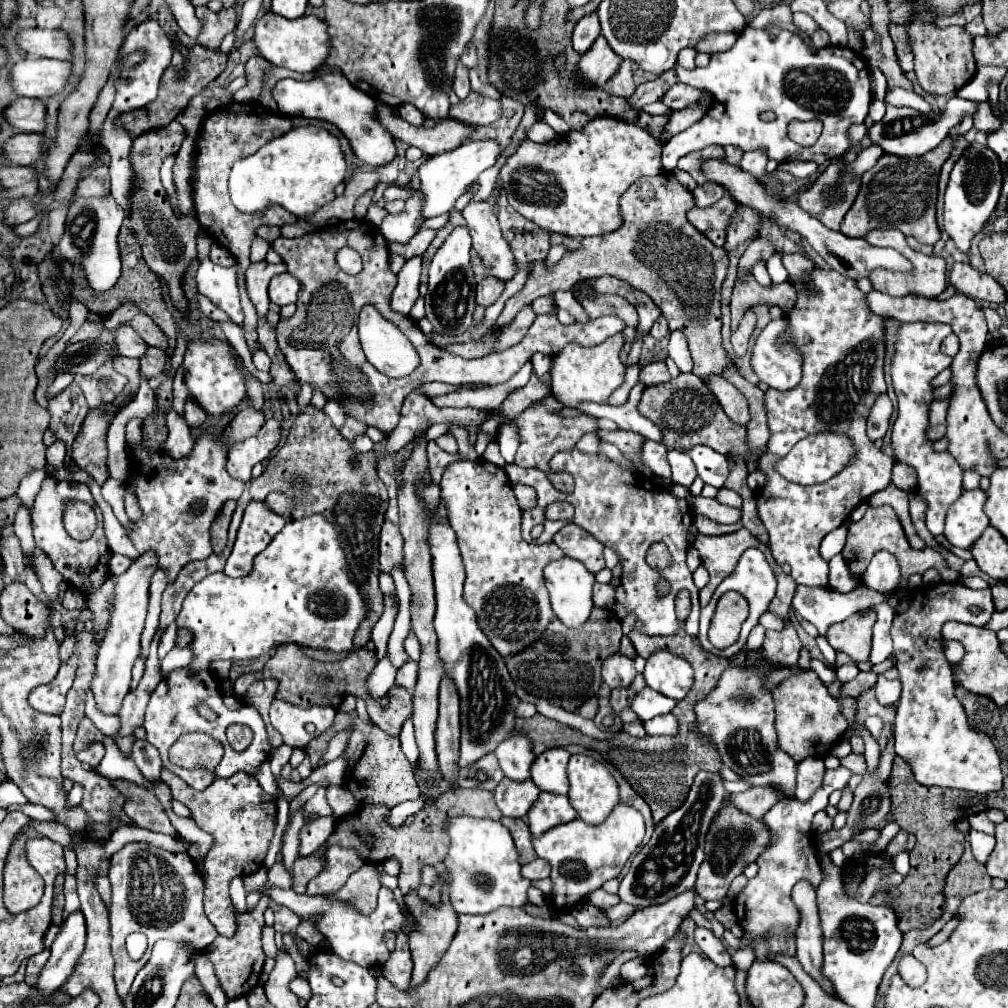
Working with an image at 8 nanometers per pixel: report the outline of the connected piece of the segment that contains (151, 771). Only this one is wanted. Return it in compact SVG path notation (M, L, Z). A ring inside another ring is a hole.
M136 739L134 747L132 747L132 759L148 781L158 781L160 779L162 761L160 761L160 753L154 745L150 745L144 739Z

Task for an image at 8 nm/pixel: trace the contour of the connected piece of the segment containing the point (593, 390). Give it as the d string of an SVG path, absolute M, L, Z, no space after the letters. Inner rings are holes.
M618 333L596 347L578 347L576 343L564 347L564 351L552 359L552 395L564 407L576 407L582 401L606 405L610 395L624 383L626 365L622 365L618 359L622 345L624 335Z

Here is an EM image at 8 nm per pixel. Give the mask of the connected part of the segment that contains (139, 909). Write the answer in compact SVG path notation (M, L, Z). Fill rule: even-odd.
M128 843L110 859L110 883L116 885L112 889L112 907L110 907L110 929L112 929L112 955L116 961L116 989L120 999L126 999L130 993L130 985L134 981L134 975L142 969L151 956L152 945L156 939L174 939L180 943L192 943L196 951L204 951L218 935L216 927L208 921L204 907L202 907L202 877L188 853L170 853L160 847L148 845L148 843ZM130 933L144 933L148 939L148 951L144 953L142 961L130 961L128 951L124 947L124 941Z

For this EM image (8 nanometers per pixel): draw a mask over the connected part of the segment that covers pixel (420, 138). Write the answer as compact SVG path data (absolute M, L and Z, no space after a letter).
M376 103L378 121L394 139L400 139L408 145L422 149L426 155L438 155L442 151L452 151L460 147L466 139L472 137L474 125L466 125L458 119L442 119L434 127L414 127L406 123L400 115L392 111L392 107Z

